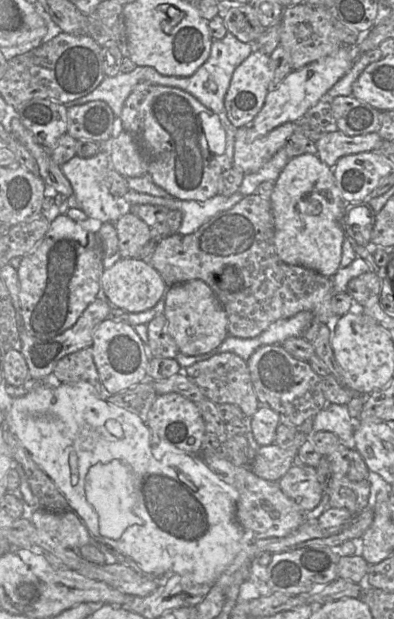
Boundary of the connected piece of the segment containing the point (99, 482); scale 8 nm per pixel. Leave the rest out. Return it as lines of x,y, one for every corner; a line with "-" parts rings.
113,459
104,464
97,463
89,468
85,478
85,494
87,501
98,514
101,535
118,539
129,526
143,523
143,520
133,512
136,503
134,476
119,459

